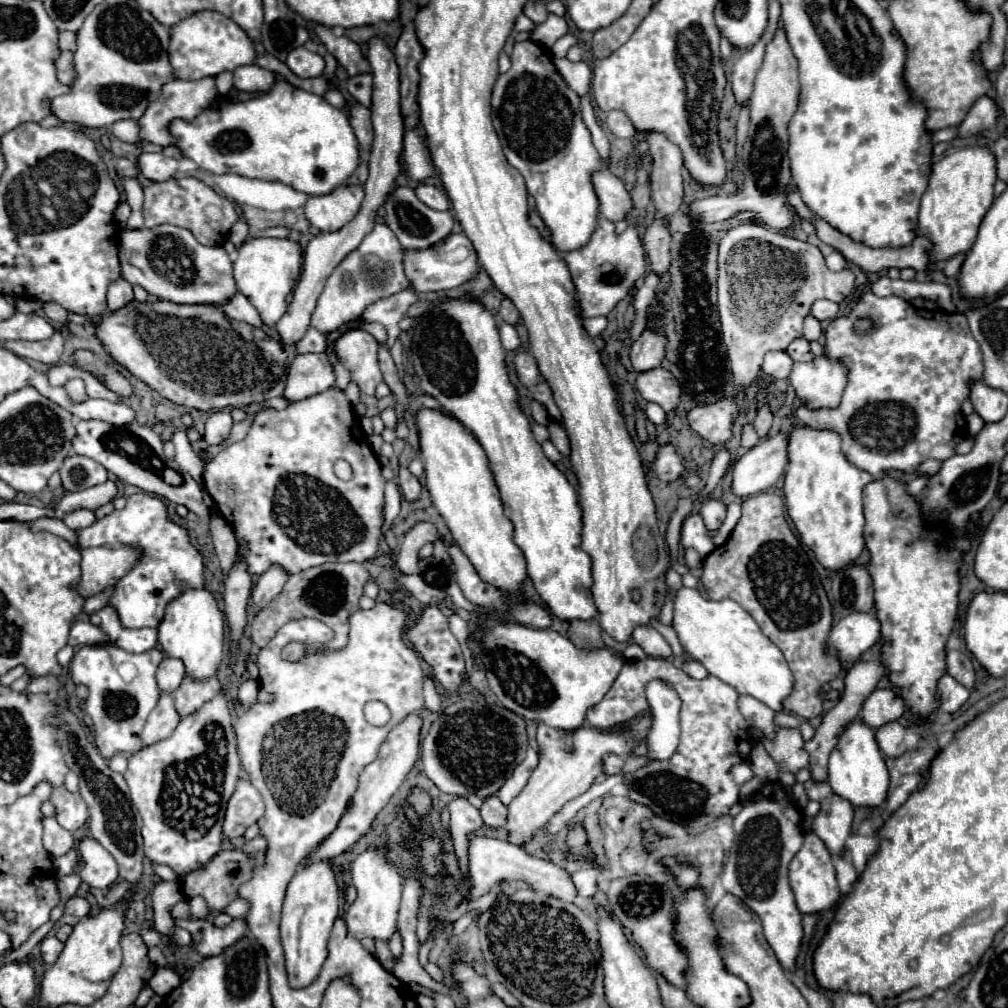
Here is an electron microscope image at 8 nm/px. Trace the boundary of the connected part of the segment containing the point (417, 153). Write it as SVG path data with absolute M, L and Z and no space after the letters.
M412 129L404 135L404 165L406 165L406 173L414 181L424 181L426 177L436 175L428 159L424 135L418 129Z

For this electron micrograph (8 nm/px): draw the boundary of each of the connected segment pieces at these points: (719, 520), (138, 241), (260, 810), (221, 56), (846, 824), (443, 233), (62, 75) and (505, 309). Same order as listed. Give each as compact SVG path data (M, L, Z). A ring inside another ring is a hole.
M706 501L700 509L700 515L704 519L704 525L708 531L716 531L720 529L720 525L724 523L726 517L726 505L722 501Z
M160 225L156 229L138 229L120 233L120 267L122 277L132 285L142 285L148 293L158 299L172 303L202 303L202 305L224 305L228 303L236 289L232 277L232 261L222 247L206 247L194 239L194 235L186 229L174 225ZM158 259L162 259L164 267L156 267Z
M238 779L236 791L226 805L226 817L222 833L224 837L240 837L246 827L254 825L264 815L264 801L262 795L254 789L248 779Z
M200 11L174 25L168 53L176 77L188 81L218 75L220 71L234 71L240 65L252 65L256 59L256 51L248 35L232 19L216 11Z
M834 791L830 797L820 801L820 805L822 809L812 817L810 831L814 831L832 853L842 853L844 843L850 835L854 807L848 799L842 799Z
M394 187L390 191L390 195L386 197L384 209L386 209L384 221L396 233L396 237L404 249L428 249L432 245L440 243L442 239L446 239L454 229L454 217L450 211L434 211L434 209L426 207L414 195L414 191L410 187Z
M62 51L62 55L56 61L58 67L58 79L66 85L74 81L74 53L72 51Z
M502 299L498 313L500 313L500 317L502 317L506 323L510 323L510 325L516 325L518 319L520 319L520 313L518 313L518 309L514 307L514 303L512 303L510 299Z

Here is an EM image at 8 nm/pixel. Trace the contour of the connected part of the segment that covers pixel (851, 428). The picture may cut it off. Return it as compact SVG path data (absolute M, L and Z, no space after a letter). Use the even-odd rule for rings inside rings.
M872 291L864 293L854 305L850 315L832 319L828 333L824 331L824 351L832 359L842 359L850 373L842 401L834 409L808 409L804 403L796 409L796 419L808 423L814 429L834 429L842 435L842 451L846 459L858 469L878 475L882 471L914 473L926 459L950 459L954 447L966 439L966 419L962 403L970 395L970 381L982 379L982 351L978 341L970 335L968 321L962 313L948 313L936 309L914 307L898 297L876 297ZM858 317L870 317L874 329L866 335L854 333L854 321Z

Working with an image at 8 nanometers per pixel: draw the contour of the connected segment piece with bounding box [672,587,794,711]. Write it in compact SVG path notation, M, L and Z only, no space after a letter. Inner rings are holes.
M682 587L674 599L672 627L682 643L684 653L702 663L710 675L732 685L738 693L752 695L772 711L782 711L782 699L792 693L794 677L782 651L762 635L758 623L732 599L712 601L698 589Z

